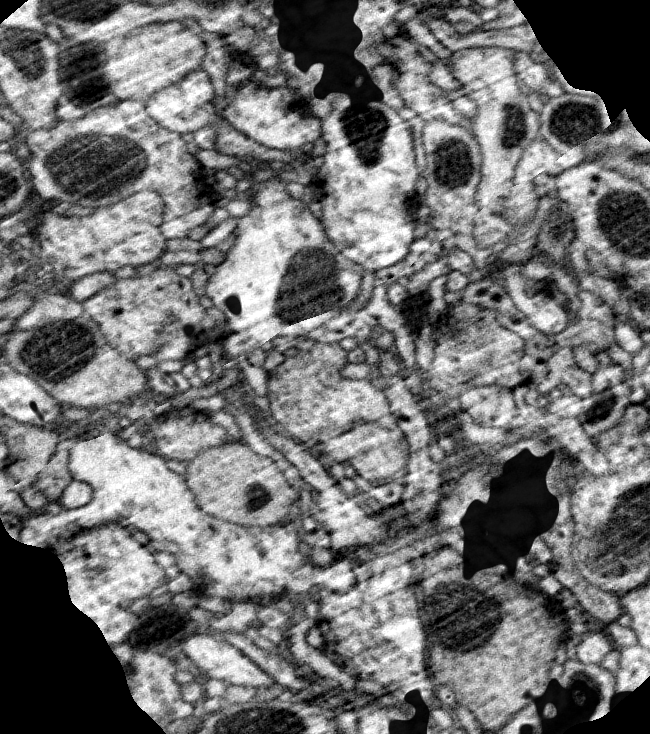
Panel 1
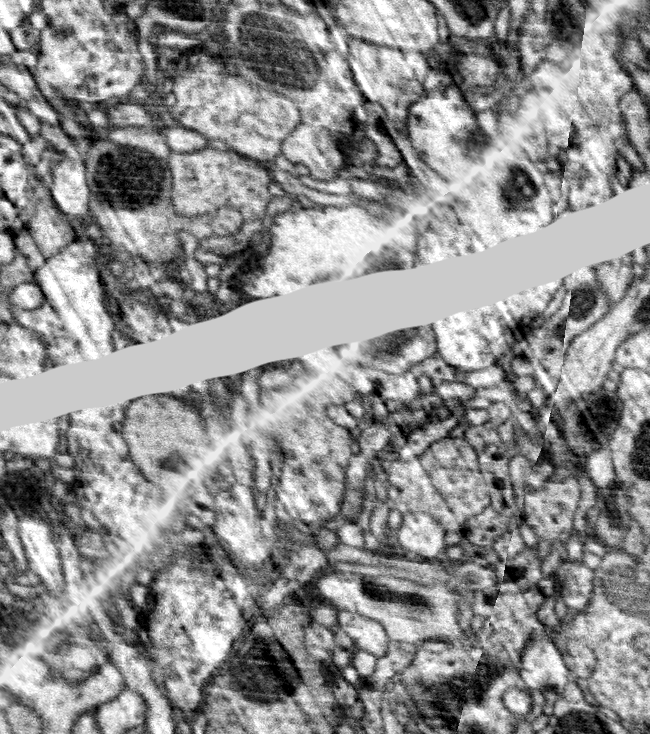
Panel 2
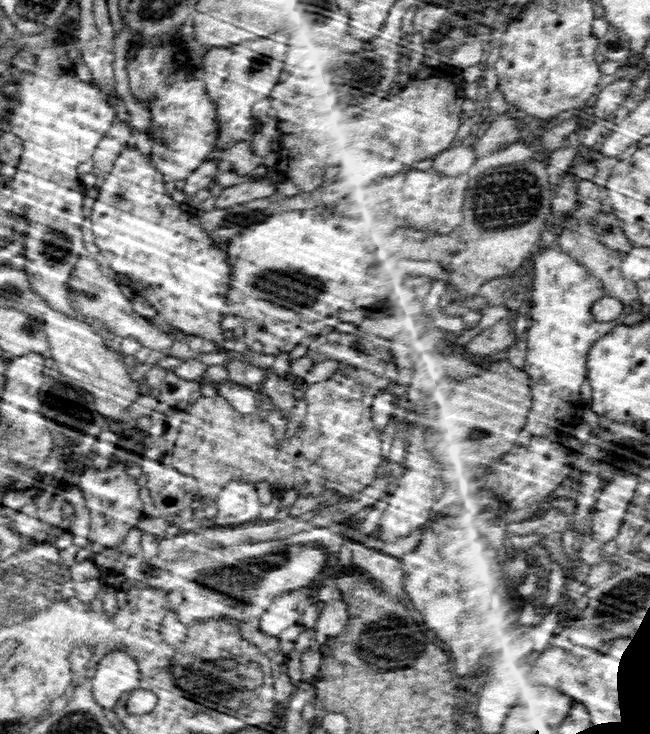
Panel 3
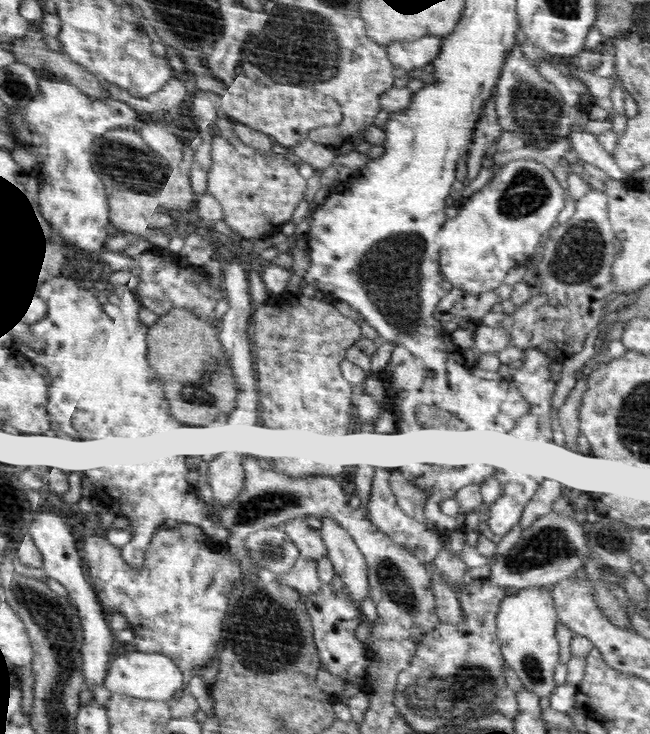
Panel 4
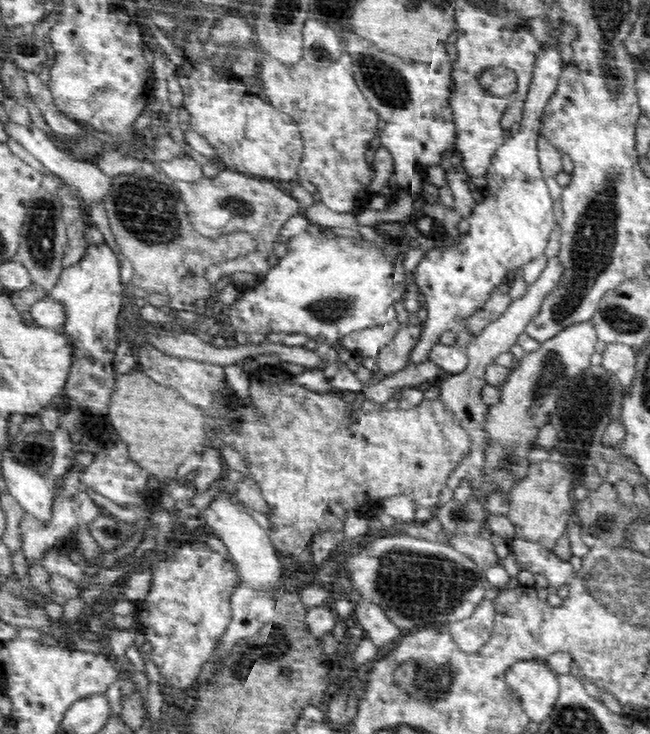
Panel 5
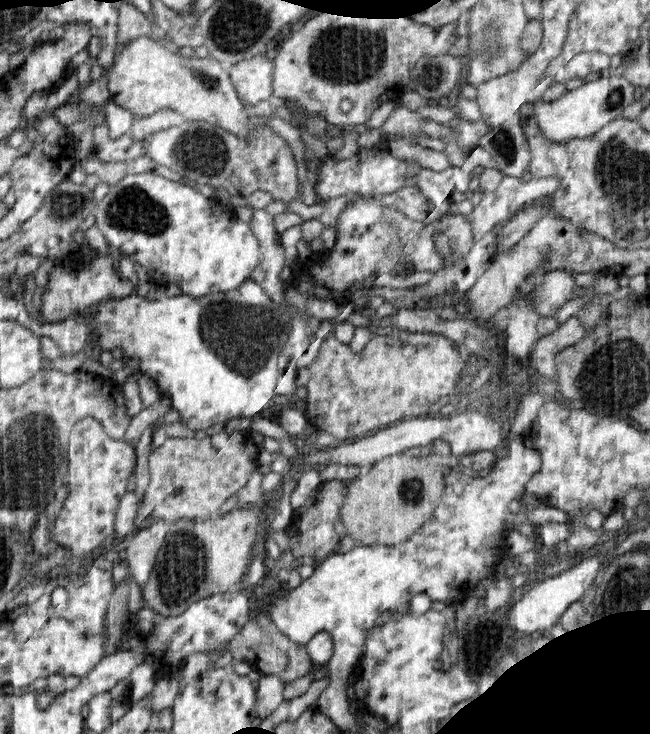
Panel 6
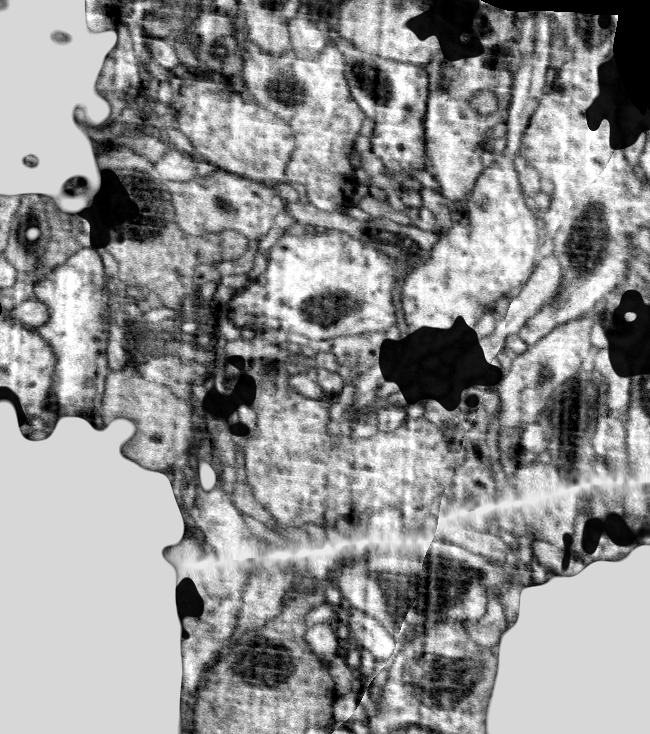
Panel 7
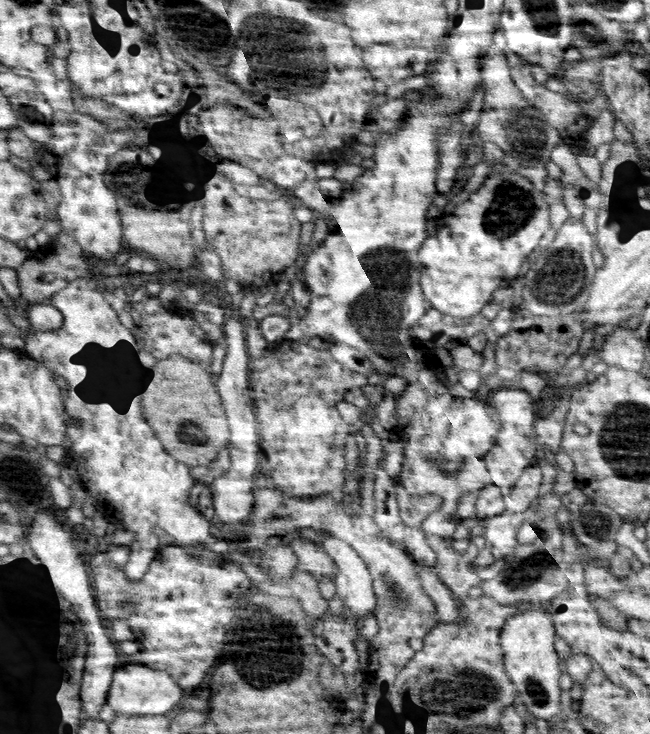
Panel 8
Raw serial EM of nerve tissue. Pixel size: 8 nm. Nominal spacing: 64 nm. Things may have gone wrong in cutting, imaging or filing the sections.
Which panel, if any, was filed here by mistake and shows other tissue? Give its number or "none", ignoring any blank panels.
none

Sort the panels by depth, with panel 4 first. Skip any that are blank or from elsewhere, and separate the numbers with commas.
4, 8, 6, 1, 2, 3, 7, 5

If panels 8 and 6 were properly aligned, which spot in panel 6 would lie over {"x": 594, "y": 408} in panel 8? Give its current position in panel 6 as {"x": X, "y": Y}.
{"x": 321, "y": 95}

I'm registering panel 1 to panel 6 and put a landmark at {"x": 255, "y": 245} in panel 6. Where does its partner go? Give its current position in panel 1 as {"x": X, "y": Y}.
{"x": 399, "y": 254}

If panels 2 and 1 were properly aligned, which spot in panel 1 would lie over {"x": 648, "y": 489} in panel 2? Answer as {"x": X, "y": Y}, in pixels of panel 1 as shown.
{"x": 648, "y": 254}

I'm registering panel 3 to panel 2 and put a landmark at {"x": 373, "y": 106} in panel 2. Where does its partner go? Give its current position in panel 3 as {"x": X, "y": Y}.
{"x": 257, "y": 104}

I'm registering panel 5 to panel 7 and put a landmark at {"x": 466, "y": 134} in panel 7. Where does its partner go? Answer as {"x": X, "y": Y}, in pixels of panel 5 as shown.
{"x": 485, "y": 112}

